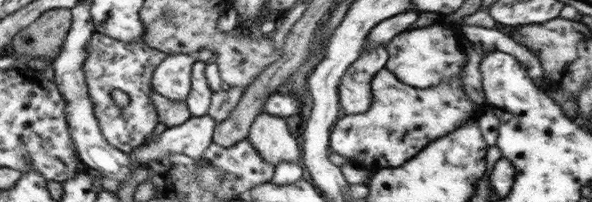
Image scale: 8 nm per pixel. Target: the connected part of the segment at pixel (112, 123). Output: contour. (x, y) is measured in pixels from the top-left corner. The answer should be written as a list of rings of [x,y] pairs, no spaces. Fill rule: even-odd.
[[[98,32],[88,43],[88,56],[85,58],[83,70],[95,107],[96,119],[104,137],[127,154],[133,153],[134,149],[142,145],[154,133],[155,126],[160,122],[159,114],[148,95],[153,92],[152,73],[167,56],[167,53],[153,49],[144,42],[127,44]],[[113,89],[121,89],[129,95],[131,103],[128,107],[117,106],[111,98]]]

